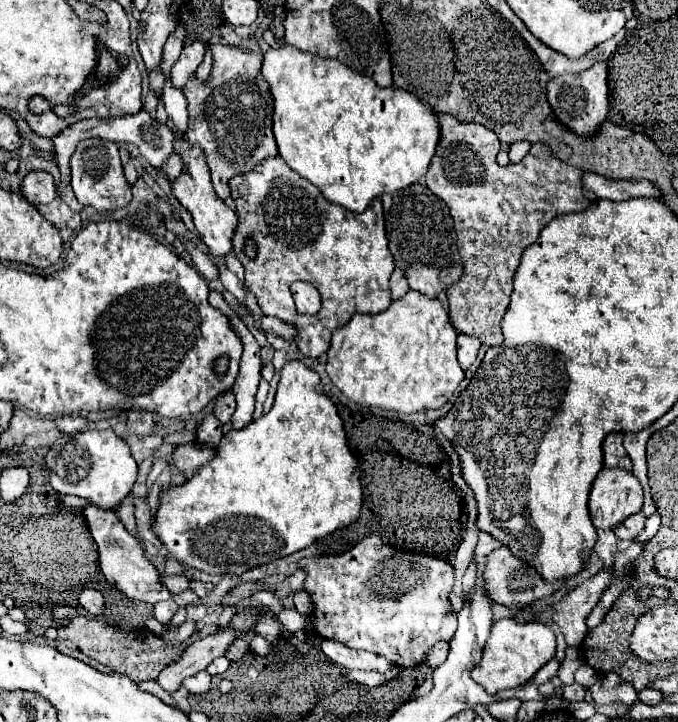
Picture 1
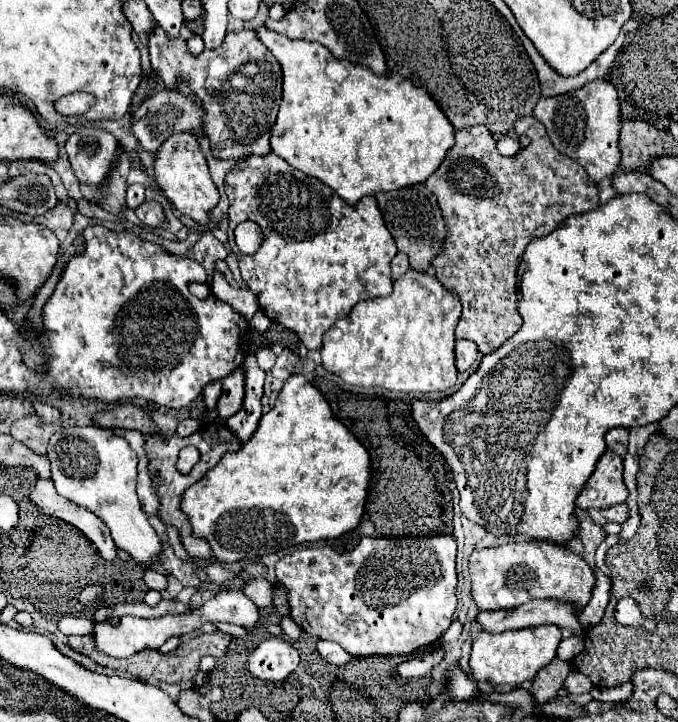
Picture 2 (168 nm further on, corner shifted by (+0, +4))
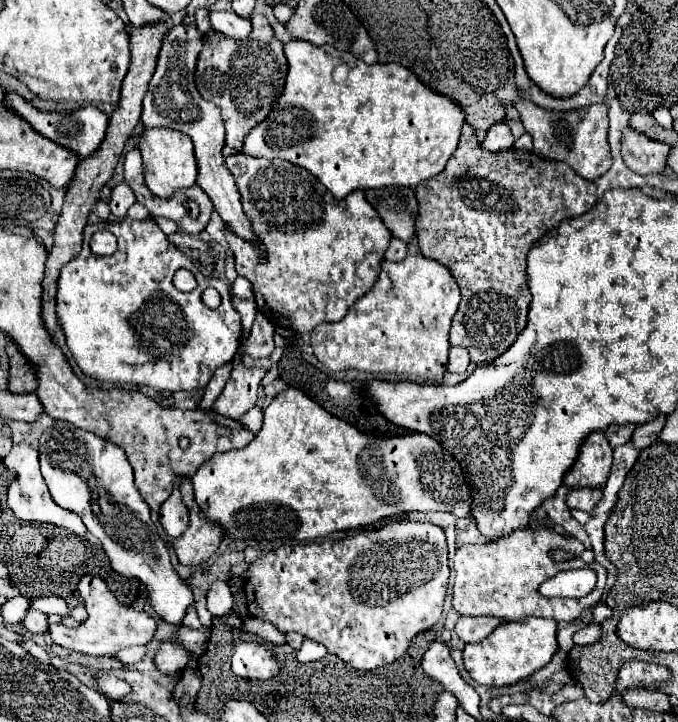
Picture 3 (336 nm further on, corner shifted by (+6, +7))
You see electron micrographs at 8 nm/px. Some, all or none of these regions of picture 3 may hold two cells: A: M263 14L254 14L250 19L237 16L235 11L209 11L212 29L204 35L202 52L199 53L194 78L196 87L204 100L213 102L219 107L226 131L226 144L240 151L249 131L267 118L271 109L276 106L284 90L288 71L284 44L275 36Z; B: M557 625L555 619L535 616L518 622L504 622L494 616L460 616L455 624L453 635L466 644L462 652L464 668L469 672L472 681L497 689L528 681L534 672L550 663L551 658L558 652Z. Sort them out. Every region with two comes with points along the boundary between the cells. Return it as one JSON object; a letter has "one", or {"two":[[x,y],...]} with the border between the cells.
{"A":{"two":[[250,19],[250,31],[241,38],[231,37],[217,29],[212,29]]},"B":{"two":[[502,623],[479,641],[466,644]]}}

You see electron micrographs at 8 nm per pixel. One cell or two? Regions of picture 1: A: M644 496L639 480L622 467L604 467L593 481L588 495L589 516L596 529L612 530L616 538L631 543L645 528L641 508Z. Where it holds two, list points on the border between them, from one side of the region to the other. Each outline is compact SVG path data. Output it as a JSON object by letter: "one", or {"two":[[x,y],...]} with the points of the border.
{"A":{"two":[[640,512],[627,515],[611,529]]}}

